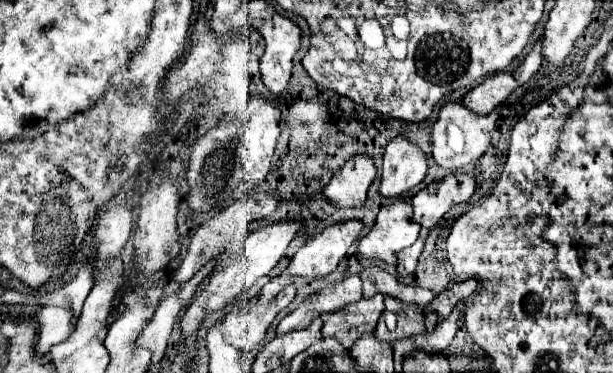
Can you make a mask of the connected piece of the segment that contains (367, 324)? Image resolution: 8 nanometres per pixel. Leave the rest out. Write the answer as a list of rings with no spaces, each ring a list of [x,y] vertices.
[[[375,294],[371,298],[361,298],[343,310],[321,314],[325,336],[335,336],[347,350],[355,342],[355,336],[367,332],[367,328],[375,328],[379,316],[383,312],[383,296]]]

